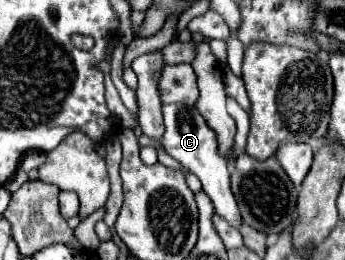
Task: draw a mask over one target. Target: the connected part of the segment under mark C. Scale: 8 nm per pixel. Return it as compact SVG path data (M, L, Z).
M165 104L163 108L163 118L165 118L165 132L161 136L163 148L167 150L169 156L173 156L183 170L195 174L207 196L211 198L215 212L229 222L233 228L241 228L241 216L237 202L233 198L233 192L229 188L229 168L227 162L217 154L217 140L213 130L205 124L201 114L197 112L195 106L185 106L185 104Z

